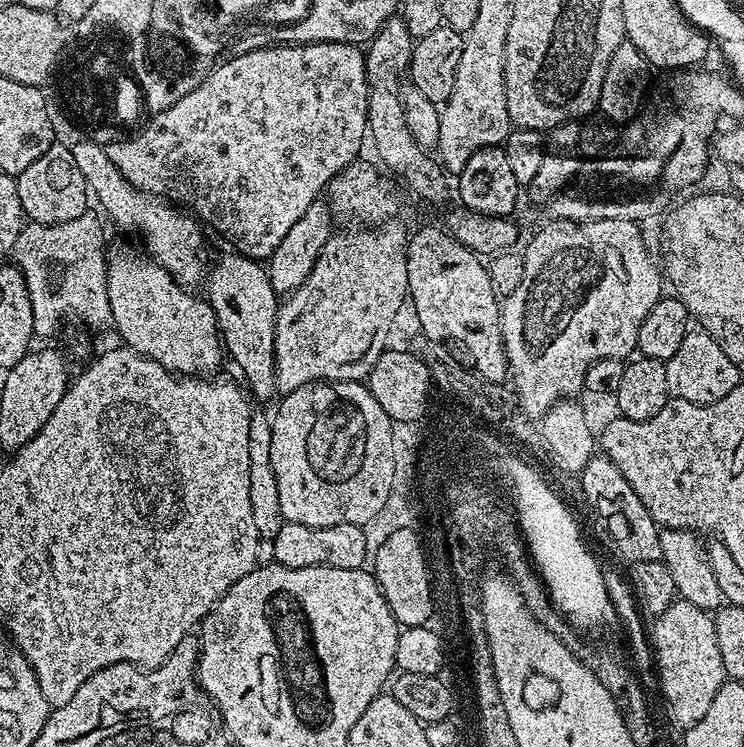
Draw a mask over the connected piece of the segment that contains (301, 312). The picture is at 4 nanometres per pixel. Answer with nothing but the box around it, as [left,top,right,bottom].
[274,222,409,393]

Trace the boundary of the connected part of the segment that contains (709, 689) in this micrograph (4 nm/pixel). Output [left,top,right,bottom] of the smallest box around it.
[650,598,726,730]

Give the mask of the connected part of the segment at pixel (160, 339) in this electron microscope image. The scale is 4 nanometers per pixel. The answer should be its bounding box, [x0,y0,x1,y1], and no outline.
[108,248,222,378]

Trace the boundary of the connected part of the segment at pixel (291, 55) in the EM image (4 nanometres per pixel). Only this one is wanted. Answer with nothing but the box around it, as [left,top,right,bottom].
[107,44,368,262]

